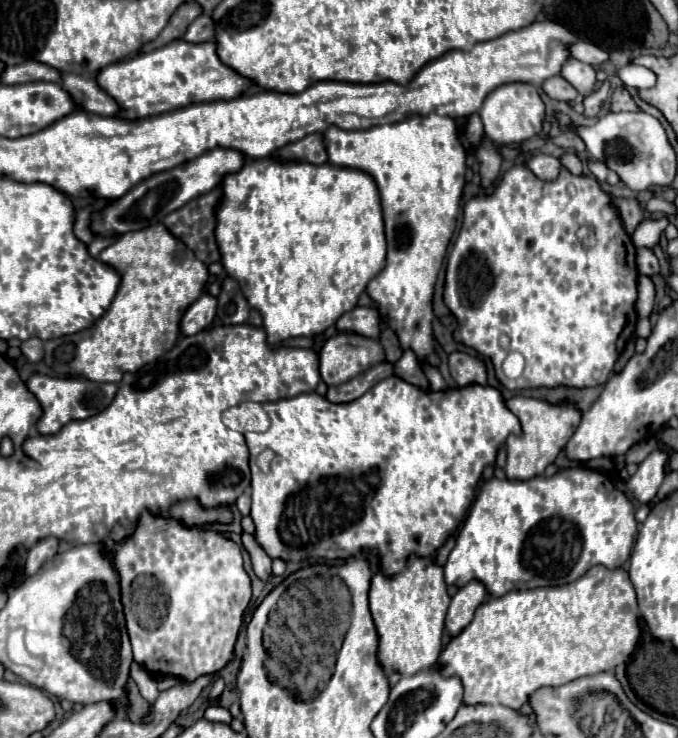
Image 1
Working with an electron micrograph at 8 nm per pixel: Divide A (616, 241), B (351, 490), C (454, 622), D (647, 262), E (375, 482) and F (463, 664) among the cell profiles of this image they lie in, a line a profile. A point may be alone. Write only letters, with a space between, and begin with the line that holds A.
A
B E
C
D
F

